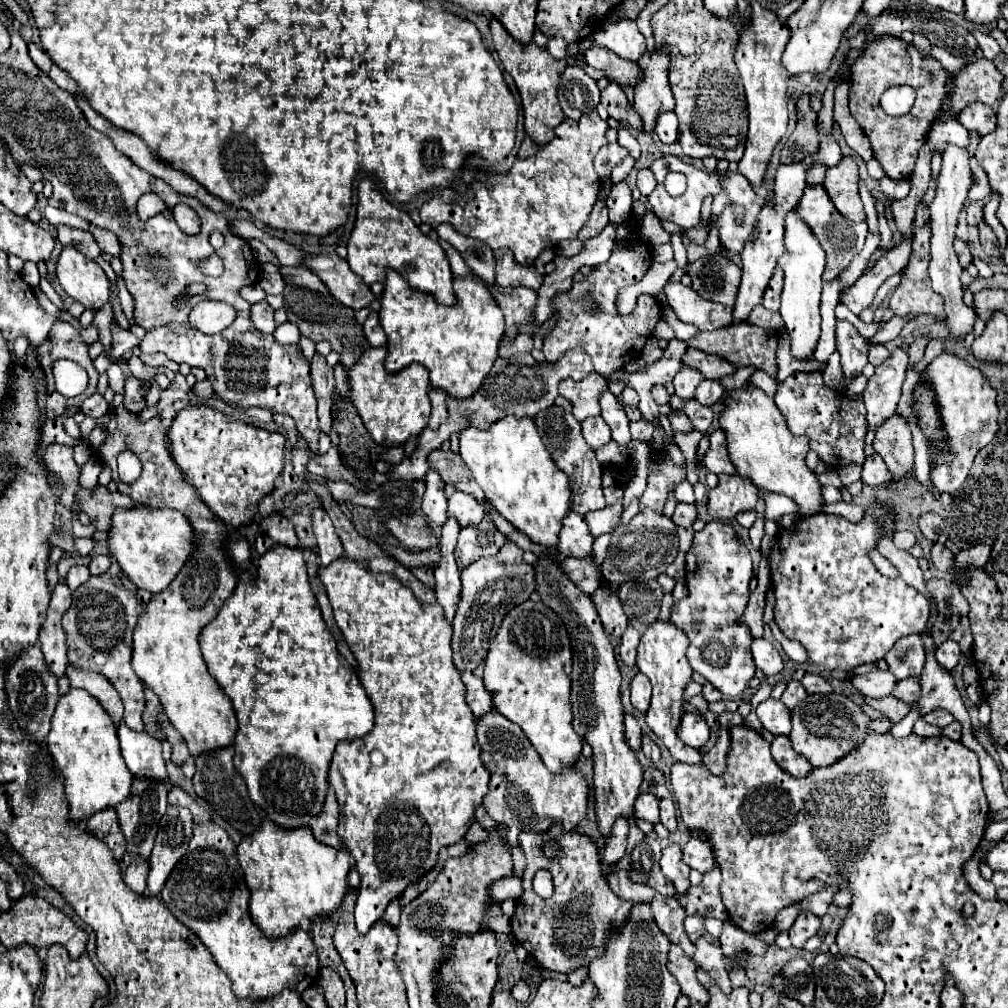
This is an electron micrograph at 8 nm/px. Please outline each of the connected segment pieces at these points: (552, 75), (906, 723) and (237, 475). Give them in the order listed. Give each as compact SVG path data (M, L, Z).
M490 20L490 30L494 38L494 48L506 68L506 72L514 78L516 88L522 98L522 110L524 110L524 128L526 136L530 136L538 146L548 144L554 138L554 128L566 118L560 104L558 104L558 82L566 68L566 60L554 60L548 50L538 48L532 44L520 44L516 42L498 20Z
M912 708L912 710L908 712L908 716L906 716L900 724L896 724L896 726L892 726L892 728L890 728L890 734L894 734L896 738L902 738L902 736L912 734L912 726L914 726L914 722L916 722L918 718L920 718L920 716L918 716L918 712Z
M190 406L184 408L168 428L170 454L176 464L184 470L186 482L196 488L202 502L226 524L232 528L246 526L252 522L258 512L260 500L274 490L274 480L280 476L284 468L284 436L278 432L268 432L250 424L230 422L222 412L210 406Z

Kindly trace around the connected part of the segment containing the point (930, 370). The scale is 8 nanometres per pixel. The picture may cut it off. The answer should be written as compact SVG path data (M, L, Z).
M940 354L938 358L934 358L932 364L924 372L920 372L918 384L930 384L930 388L934 388L938 418L942 424L942 432L946 434L946 458L950 460L944 464L932 464L930 480L936 490L952 494L968 478L968 470L972 466L974 456L986 444L990 444L998 432L996 392L978 368L972 368L966 360L956 358L952 354Z

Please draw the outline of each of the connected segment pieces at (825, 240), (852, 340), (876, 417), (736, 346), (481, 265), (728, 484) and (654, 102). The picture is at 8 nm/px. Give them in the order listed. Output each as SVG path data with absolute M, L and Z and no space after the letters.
M806 186L804 196L800 198L800 206L798 206L798 216L802 216L810 228L814 230L816 238L820 240L820 246L826 252L826 270L824 270L824 280L830 282L832 278L836 278L850 262L852 258L862 250L866 234L868 234L868 224L856 224L846 220L830 202L826 190L822 186Z
M838 320L836 324L836 350L842 358L844 378L852 380L862 374L862 368L868 364L866 340L848 320Z
M900 348L892 350L892 358L886 360L882 366L876 368L872 380L864 390L864 404L866 404L866 420L868 426L876 432L890 416L896 414L896 406L900 400L900 388L908 368L908 354Z
M734 322L734 324L726 326L726 328L714 330L714 332L700 332L700 338L688 340L688 344L694 346L694 348L700 348L706 354L716 354L720 358L728 358L728 362L734 364L736 368L754 366L756 370L764 370L772 378L778 372L778 364L776 364L778 332L774 332L774 330L758 328L758 326L752 326L748 322Z
M440 224L436 228L438 236L442 240L446 240L448 244L452 244L464 258L464 262L472 268L472 272L482 278L486 284L490 284L490 292L492 292L492 262L494 260L494 252L490 246L478 242L478 240L472 240L472 238L466 238L466 236L460 236L454 228L450 228L450 224Z
M720 474L720 482L708 494L708 514L714 520L732 520L736 514L754 510L758 488L738 474Z
M668 52L644 54L638 64L644 70L644 82L634 88L634 108L642 120L642 130L652 132L656 116L674 110L674 96L668 86Z

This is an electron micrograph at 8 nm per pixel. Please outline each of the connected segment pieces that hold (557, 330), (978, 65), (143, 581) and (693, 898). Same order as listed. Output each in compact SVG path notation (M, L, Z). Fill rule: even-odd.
M636 232L630 236L630 240L632 242L624 250L614 248L610 260L594 268L588 274L586 282L576 282L570 292L558 294L552 300L554 314L558 314L560 318L552 332L544 338L542 352L546 356L546 364L558 364L566 350L582 348L592 358L594 370L602 376L608 376L610 372L622 370L630 360L636 360L640 356L646 340L654 332L654 326L662 318L662 306L654 296L642 294L638 298L636 310L630 316L620 316L616 312L616 292L626 284L640 282L652 266L650 246L638 246Z
M884 36L874 40L850 70L850 114L868 136L874 158L880 162L886 176L904 180L914 172L918 152L926 142L932 124L940 118L946 100L952 100L950 112L954 116L958 116L966 104L982 102L992 106L1002 94L1002 80L1004 76L986 58L974 58L960 72L950 74L934 56L922 54L900 38ZM898 84L910 84L916 90L916 102L908 114L888 116L880 106L880 96Z
M138 506L132 510L118 508L112 516L108 544L112 556L122 566L122 572L138 588L158 594L164 592L164 588L174 580L174 574L178 574L194 554L196 532L192 524L186 522L186 516L178 510L156 510L150 506Z
M714 866L712 872L708 872L700 886L692 886L686 894L678 896L678 902L686 910L688 916L702 916L702 918L718 918L726 920L728 912L720 898L720 870Z

